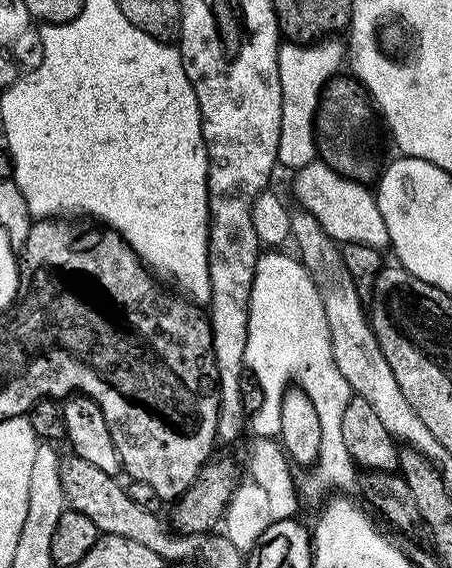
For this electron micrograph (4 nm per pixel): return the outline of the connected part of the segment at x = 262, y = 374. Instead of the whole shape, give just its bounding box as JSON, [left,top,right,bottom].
[245,251,358,495]

